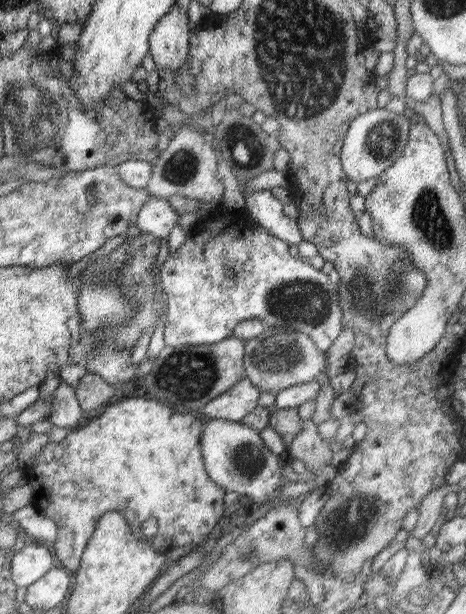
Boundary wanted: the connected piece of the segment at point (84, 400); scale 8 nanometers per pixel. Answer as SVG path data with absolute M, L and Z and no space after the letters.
M93 373L85 374L75 386L74 392L82 409L87 412L102 406L109 406L119 397L113 385L109 385Z

